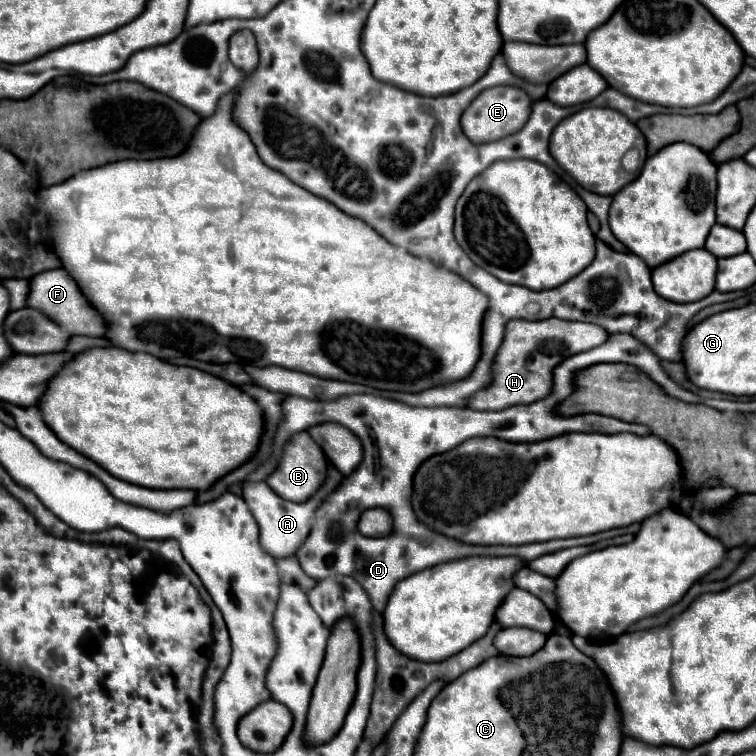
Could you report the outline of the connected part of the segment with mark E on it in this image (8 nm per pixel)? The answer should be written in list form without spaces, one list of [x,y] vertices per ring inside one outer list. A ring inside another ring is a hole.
[[[490,87],[484,89],[462,113],[462,131],[472,143],[488,143],[502,139],[504,135],[520,131],[520,127],[528,121],[528,111],[530,111],[530,97],[518,89],[518,87]]]

